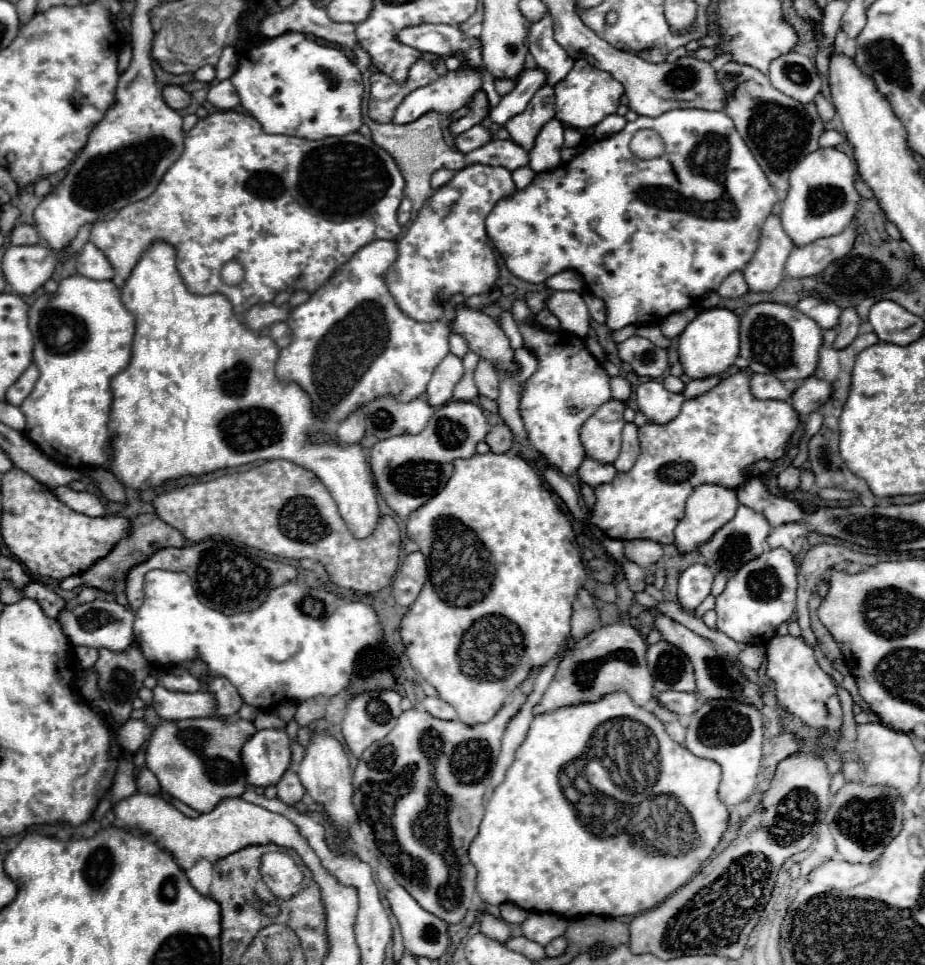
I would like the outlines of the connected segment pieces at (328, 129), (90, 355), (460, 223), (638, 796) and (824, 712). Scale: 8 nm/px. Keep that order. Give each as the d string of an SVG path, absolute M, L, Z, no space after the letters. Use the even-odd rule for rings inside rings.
M283 33L273 39L263 39L241 61L231 77L241 105L261 123L263 131L275 135L295 135L303 139L323 139L331 135L347 135L361 127L361 97L363 83L355 63L351 63L341 49L309 41L303 33Z
M83 275L63 279L55 295L41 295L29 311L29 327L35 341L33 361L39 367L39 381L33 393L23 401L21 411L27 417L25 433L53 461L65 467L107 463L107 421L111 407L111 377L123 371L131 359L131 341L135 331L133 315L121 303L121 291L113 281L93 281Z
M469 165L453 175L453 179L439 187L431 199L421 207L417 213L417 219L407 229L405 237L397 241L397 259L391 263L391 267L385 273L385 283L389 293L393 295L399 309L415 319L415 321L435 321L443 317L443 301L447 301L451 295L461 293L463 297L489 293L493 285L499 279L499 265L497 257L489 245L489 237L485 231L485 217L491 213L493 205L501 201L503 197L513 195L515 183L511 177L511 171L505 167L489 167L489 165Z
M623 693L607 695L607 699L601 699L599 703L583 703L583 707L563 707L563 711L537 715L531 723L531 729L527 733L525 741L521 743L519 751L515 753L515 761L509 767L505 781L495 789L493 797L489 799L489 803L485 807L485 817L479 827L479 835L471 843L469 857L471 857L473 865L477 867L477 893L489 905L501 905L501 903L509 901L509 903L515 903L517 907L523 907L525 911L551 911L565 919L577 917L577 915L589 915L589 913L605 915L605 917L625 917L625 915L637 915L647 909L653 909L669 893L683 887L695 875L695 869L701 867L703 859L709 859L713 855L723 833L727 831L729 811L717 795L719 781L721 781L721 767L715 761L701 759L701 757L693 755L691 751L687 751L687 747L681 747L679 743L675 743L667 735L667 731L665 731L663 723L659 723L659 719L655 719L643 707L635 707L631 703L631 699L627 699L627 695L623 695ZM611 729L613 729L613 741L607 739ZM589 761L601 761L601 773L595 773L593 769L589 769L585 765ZM561 777L585 777L589 781L591 789L587 789L585 793L575 787L573 787L573 791L569 791L569 789L565 791L561 787ZM621 833L627 833L631 837L631 845L615 845L615 843L619 843L619 839L613 839L613 837L617 837Z
M775 635L767 643L767 677L775 681L777 699L783 707L795 713L809 727L823 727L827 737L821 741L833 749L835 737L841 727L841 705L837 697L837 687L833 679L819 667L815 651L805 643L803 637L791 635Z

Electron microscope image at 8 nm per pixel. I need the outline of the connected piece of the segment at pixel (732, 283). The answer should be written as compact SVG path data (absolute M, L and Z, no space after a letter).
M733 271L717 289L717 293L721 297L741 297L749 291L745 279L743 279L743 273L741 271Z

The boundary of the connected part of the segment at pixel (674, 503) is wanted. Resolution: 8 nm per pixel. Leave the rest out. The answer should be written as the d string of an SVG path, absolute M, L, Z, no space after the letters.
M747 371L729 375L709 393L687 399L673 421L665 425L647 421L639 427L641 455L629 471L593 487L597 501L589 523L611 539L673 543L675 527L685 515L685 501L697 485L719 483L737 489L745 481L741 475L745 467L761 459L783 457L799 425L799 415L785 401L755 399L749 391L749 379Z

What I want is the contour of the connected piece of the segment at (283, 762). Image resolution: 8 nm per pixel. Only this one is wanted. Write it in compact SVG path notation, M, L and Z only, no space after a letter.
M261 729L243 745L247 781L255 787L271 787L291 767L291 741L283 729Z

